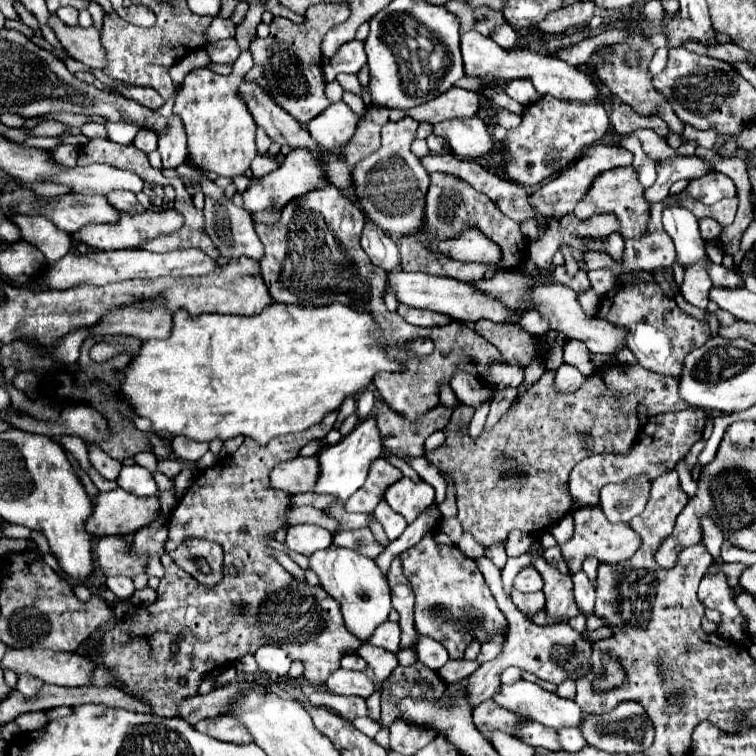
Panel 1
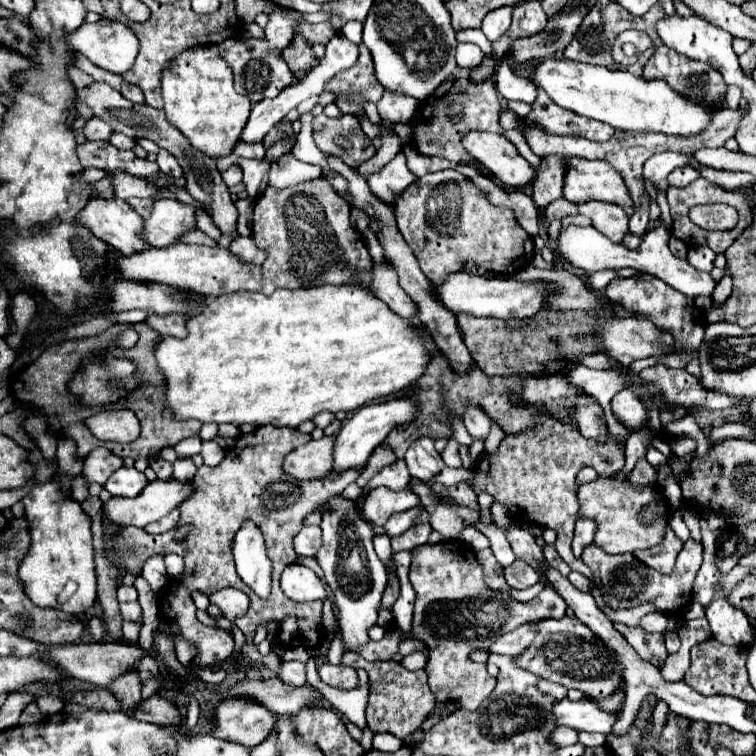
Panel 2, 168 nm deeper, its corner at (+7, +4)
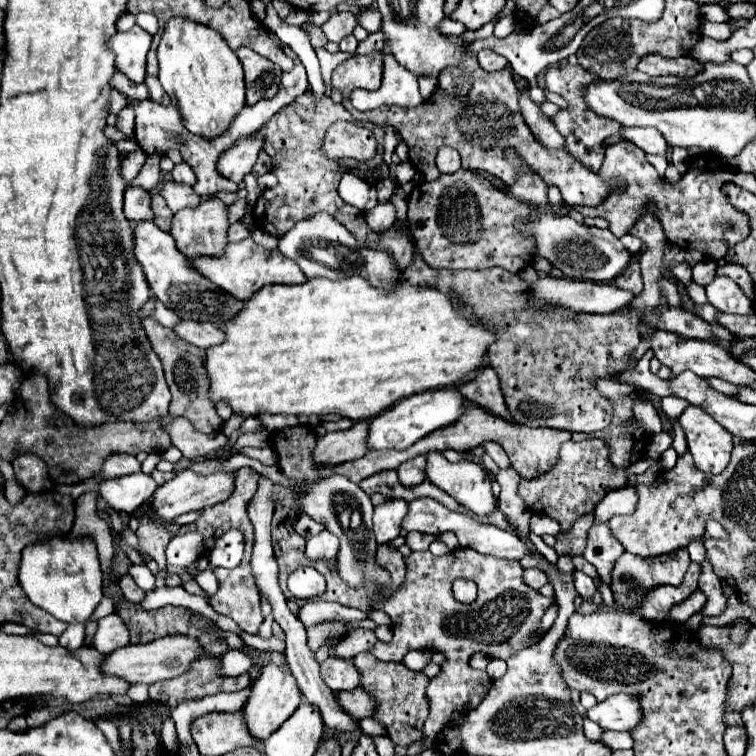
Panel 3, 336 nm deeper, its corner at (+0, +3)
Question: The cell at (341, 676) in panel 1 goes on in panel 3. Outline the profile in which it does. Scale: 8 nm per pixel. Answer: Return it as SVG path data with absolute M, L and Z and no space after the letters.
M329 655L321 663L321 677L333 691L353 691L359 685L359 671L351 661Z

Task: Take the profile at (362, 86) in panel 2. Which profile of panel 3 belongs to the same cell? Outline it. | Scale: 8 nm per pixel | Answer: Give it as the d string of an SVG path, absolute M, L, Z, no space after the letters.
M374 51L367 55L357 55L351 61L343 61L335 71L333 71L333 87L339 89L343 93L343 107L347 107L347 111L357 119L357 121L371 121L377 125L383 123L391 123L397 133L401 135L401 139L407 143L409 147L409 161L411 165L423 175L425 181L433 181L439 179L439 169L435 167L435 155L439 151L439 147L449 145L455 147L461 153L461 161L463 167L469 171L487 171L495 177L499 177L503 183L513 185L519 177L519 171L513 163L509 163L505 159L505 149L515 149L519 153L521 163L537 173L547 185L555 185L559 187L561 195L565 197L565 203L571 207L581 207L581 205L589 205L589 207L597 207L611 191L611 187L599 177L599 173L589 171L587 167L583 167L579 161L575 161L565 149L553 149L549 151L549 147L541 147L541 143L537 143L537 139L533 139L533 133L529 131L521 111L519 111L519 103L517 103L517 87L513 81L513 73L509 69L497 71L497 73L487 73L481 69L481 65L477 63L475 55L467 55L465 59L461 59L461 63L457 67L447 67L441 75L439 75L439 85L437 91L421 105L417 107L377 107L371 111L357 111L351 105L351 91L353 89L367 89L367 91L375 91L381 85L381 69L383 69L384 52Z

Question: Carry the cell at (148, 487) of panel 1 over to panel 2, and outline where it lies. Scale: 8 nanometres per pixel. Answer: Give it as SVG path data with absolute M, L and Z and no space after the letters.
M118 468L110 478L108 482L104 484L104 488L112 494L112 496L128 496L128 498L134 498L142 492L142 488L148 484L148 478L138 472L136 468Z

